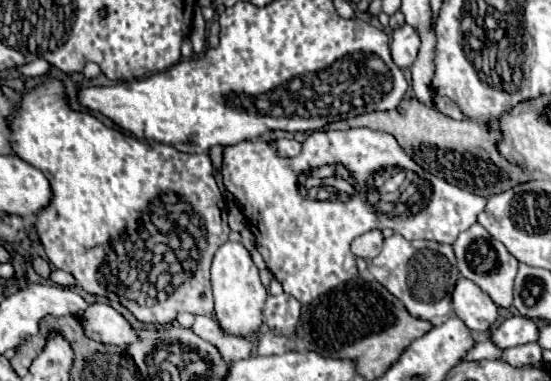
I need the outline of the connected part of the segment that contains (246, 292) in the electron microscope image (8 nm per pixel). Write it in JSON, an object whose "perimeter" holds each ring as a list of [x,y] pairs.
{"perimeter":[[[227,241],[217,249],[211,265],[211,285],[215,299],[215,319],[223,333],[237,337],[255,335],[263,323],[263,305],[267,299],[267,289],[259,279],[259,271],[251,261],[249,251],[241,243]]]}

